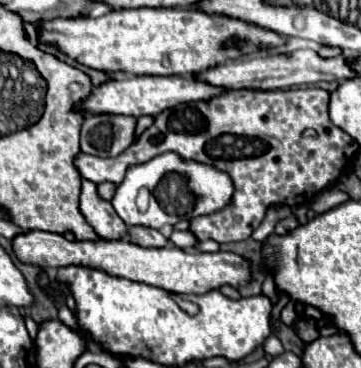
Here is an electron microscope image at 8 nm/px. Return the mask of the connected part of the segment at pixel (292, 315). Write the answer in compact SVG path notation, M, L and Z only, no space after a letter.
M290 300L280 313L281 321L289 327L291 327L293 322L295 322L295 320L299 317L298 313L295 311L295 305L295 301Z

